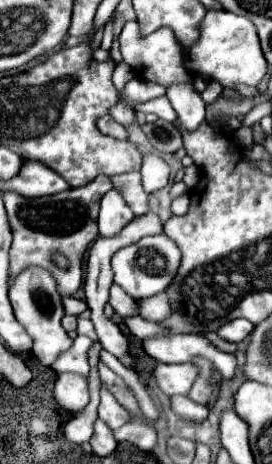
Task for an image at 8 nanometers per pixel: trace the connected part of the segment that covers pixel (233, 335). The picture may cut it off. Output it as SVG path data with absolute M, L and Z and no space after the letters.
M237 318L237 320L231 320L229 324L223 324L223 326L217 330L217 334L219 334L223 340L227 340L227 342L239 344L245 336L251 334L253 328L255 328L255 326L253 326L249 320Z

